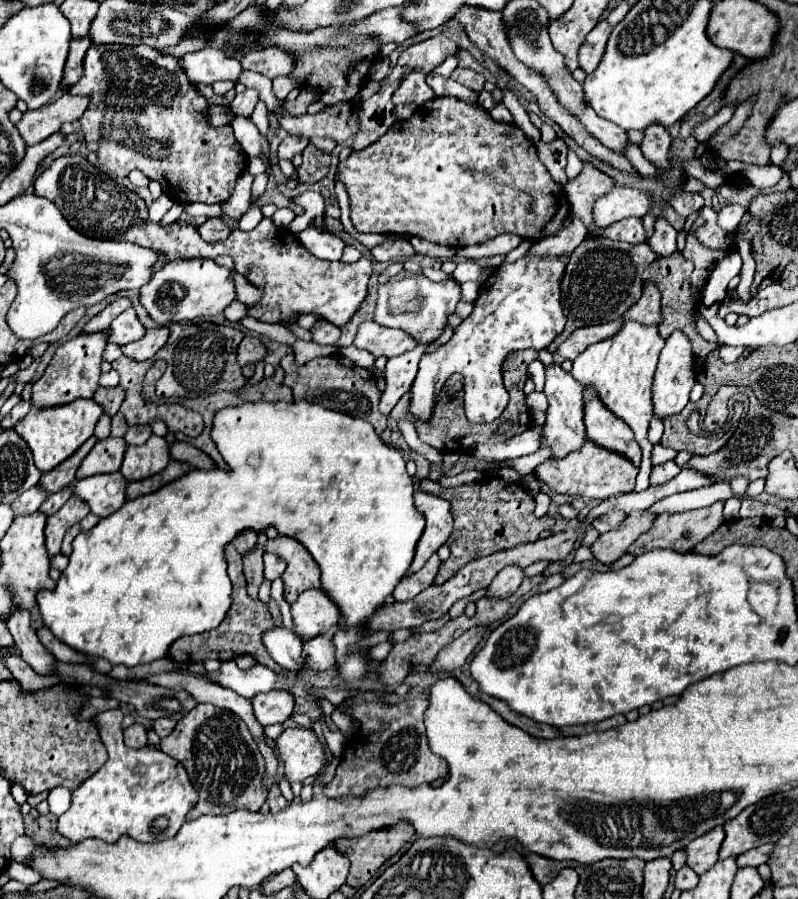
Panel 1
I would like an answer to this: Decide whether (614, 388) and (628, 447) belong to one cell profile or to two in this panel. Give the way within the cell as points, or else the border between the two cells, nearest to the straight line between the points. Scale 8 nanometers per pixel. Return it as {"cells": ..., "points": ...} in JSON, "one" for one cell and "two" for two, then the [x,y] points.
{"cells":"two","points":[[583,386],[593,386],[597,394],[600,395],[602,403],[618,419],[622,419],[632,429],[642,452],[641,465],[639,466]]}

